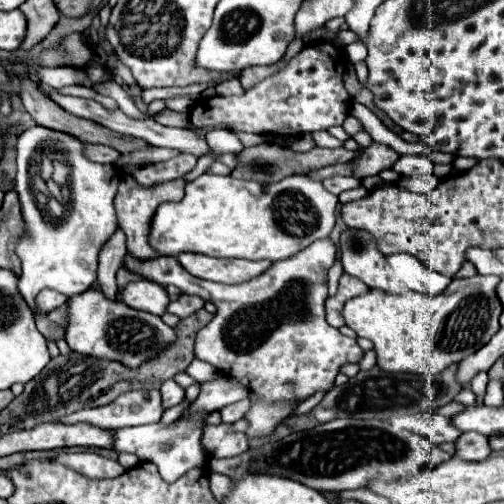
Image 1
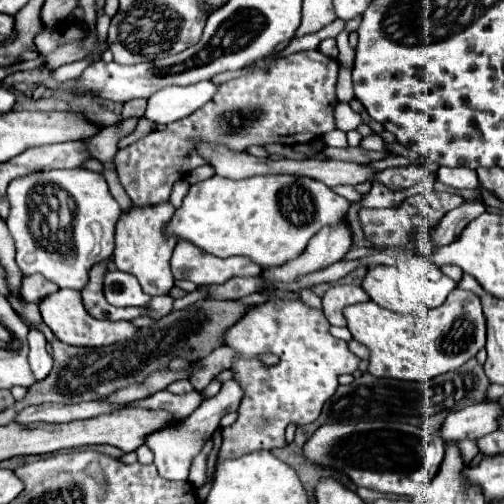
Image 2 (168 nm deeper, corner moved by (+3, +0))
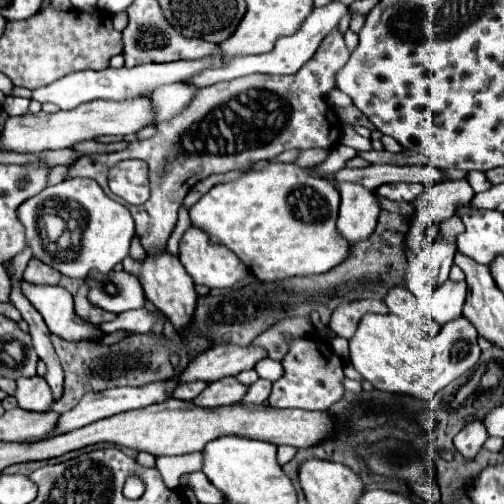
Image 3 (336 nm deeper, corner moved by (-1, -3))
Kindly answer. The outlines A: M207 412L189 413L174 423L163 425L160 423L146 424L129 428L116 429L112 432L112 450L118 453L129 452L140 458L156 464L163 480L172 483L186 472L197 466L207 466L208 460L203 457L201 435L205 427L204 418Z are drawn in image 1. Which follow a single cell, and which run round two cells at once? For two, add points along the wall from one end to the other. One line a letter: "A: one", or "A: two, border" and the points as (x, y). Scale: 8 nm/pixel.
A: one

